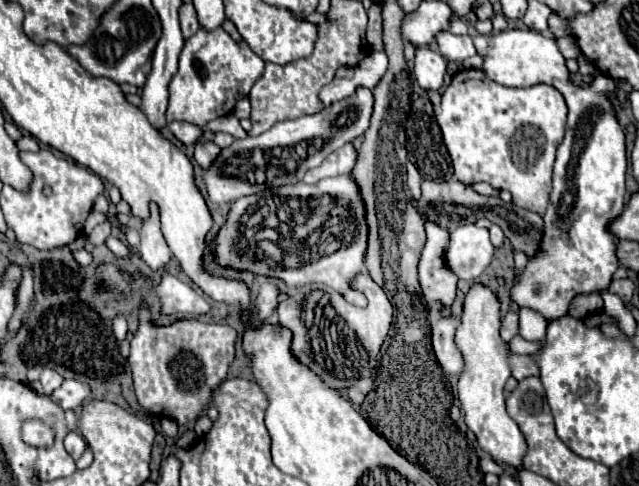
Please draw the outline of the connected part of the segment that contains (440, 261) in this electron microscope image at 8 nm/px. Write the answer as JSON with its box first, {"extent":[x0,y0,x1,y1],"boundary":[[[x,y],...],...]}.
{"extent":[418,219,456,311],"boundary":[[[426,219],[426,245],[420,255],[418,273],[420,285],[424,291],[424,299],[430,303],[430,311],[438,311],[442,305],[450,307],[456,297],[456,281],[454,271],[448,271],[444,263],[444,251],[448,249],[448,229],[440,227]]]}

